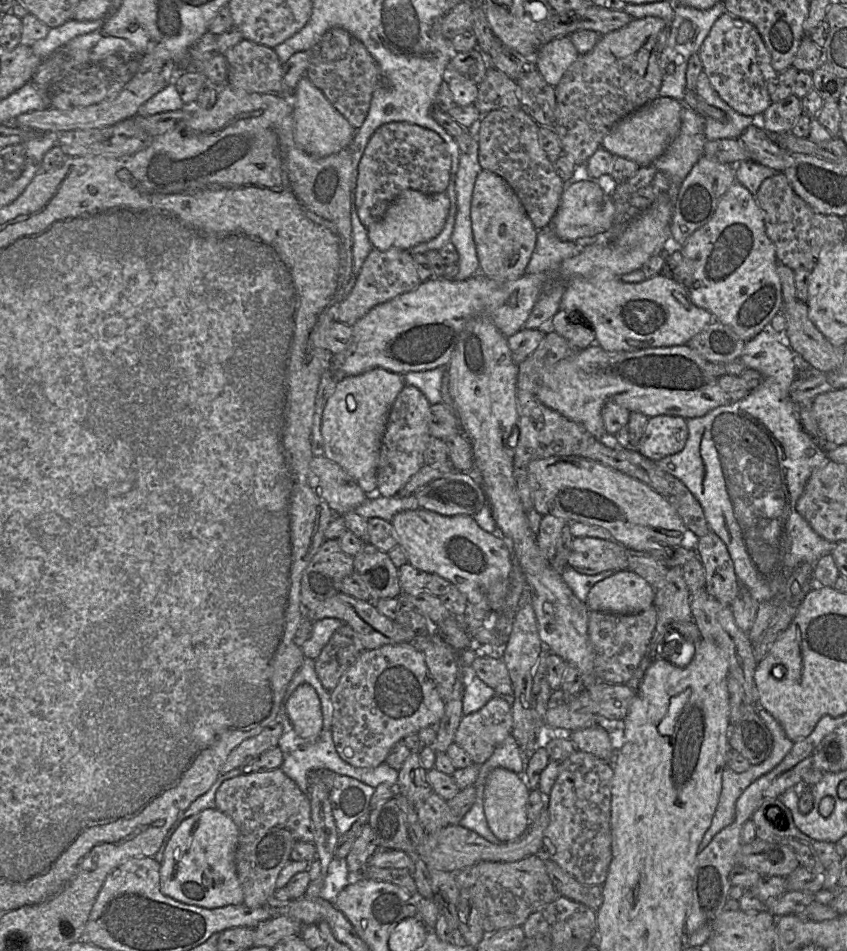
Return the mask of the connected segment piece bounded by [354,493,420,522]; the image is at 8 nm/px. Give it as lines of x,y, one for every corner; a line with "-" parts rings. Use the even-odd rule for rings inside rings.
375,493
373,496
368,496
354,511
365,519
380,518
391,522
396,514
418,508
420,505
414,494
408,497
398,495
383,497

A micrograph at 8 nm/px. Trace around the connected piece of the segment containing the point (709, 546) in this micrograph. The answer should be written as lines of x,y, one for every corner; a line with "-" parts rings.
710,531
698,538
696,551
705,569
705,589
720,603
731,606
739,590
734,564
725,543

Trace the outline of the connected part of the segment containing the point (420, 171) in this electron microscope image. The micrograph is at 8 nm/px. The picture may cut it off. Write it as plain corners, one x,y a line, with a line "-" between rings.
407,122
380,126
370,138
358,166
356,208
367,228
379,221
391,202
405,189
424,194
445,192
451,175
451,155
434,131

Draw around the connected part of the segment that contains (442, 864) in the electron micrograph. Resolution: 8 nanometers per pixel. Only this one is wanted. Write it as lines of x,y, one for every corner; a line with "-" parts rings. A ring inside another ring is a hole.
544,808
538,818
534,822
530,822
522,835
512,841
498,844
488,842
474,831
459,824
452,824
431,834
424,833
424,839
421,844
415,846
415,851
427,867
451,873
456,873
483,861
515,862
541,853
543,836
548,824
549,813
547,808

